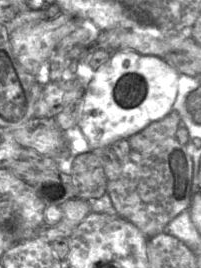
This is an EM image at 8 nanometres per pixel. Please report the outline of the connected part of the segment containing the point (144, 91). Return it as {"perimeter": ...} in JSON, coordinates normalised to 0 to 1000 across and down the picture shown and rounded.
{"perimeter":[[[577,187],[557,194],[537,228],[502,254],[473,261],[468,269],[448,269],[448,280],[428,280],[428,321],[413,332],[393,388],[393,437],[378,470],[423,511],[443,545],[443,563],[537,552],[572,526],[592,519],[632,519],[652,504],[736,470],[746,459],[786,451],[836,429],[861,410],[861,392],[886,351],[886,295],[891,272],[831,231],[781,209],[701,205],[657,187]]]}

